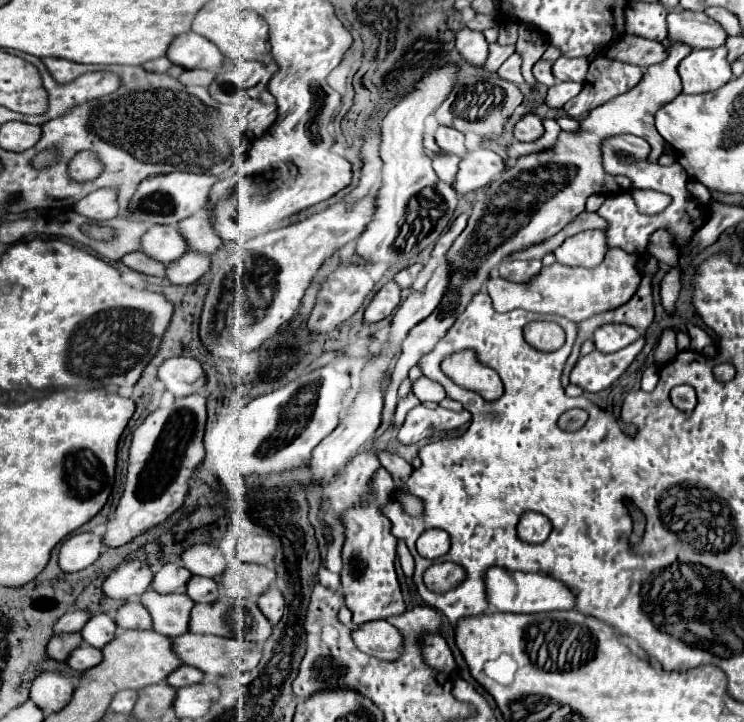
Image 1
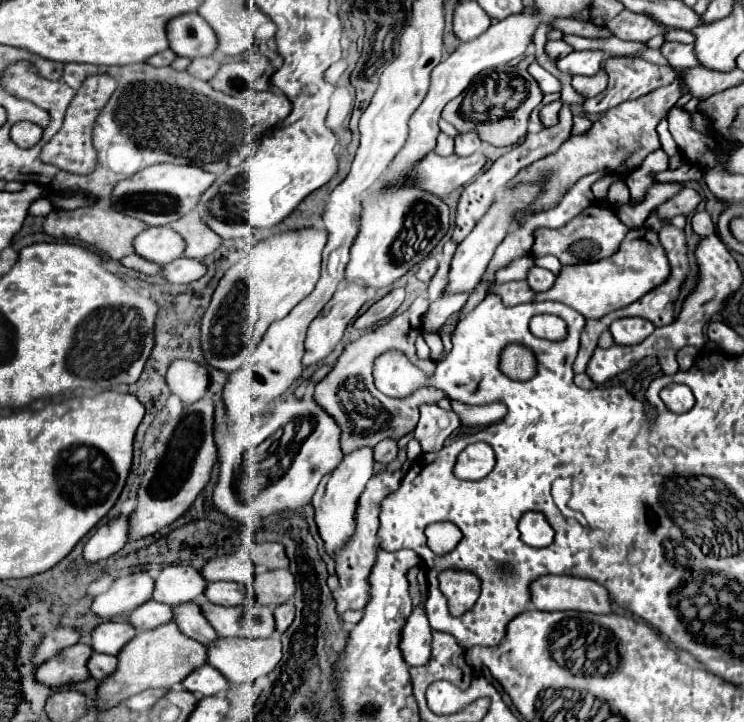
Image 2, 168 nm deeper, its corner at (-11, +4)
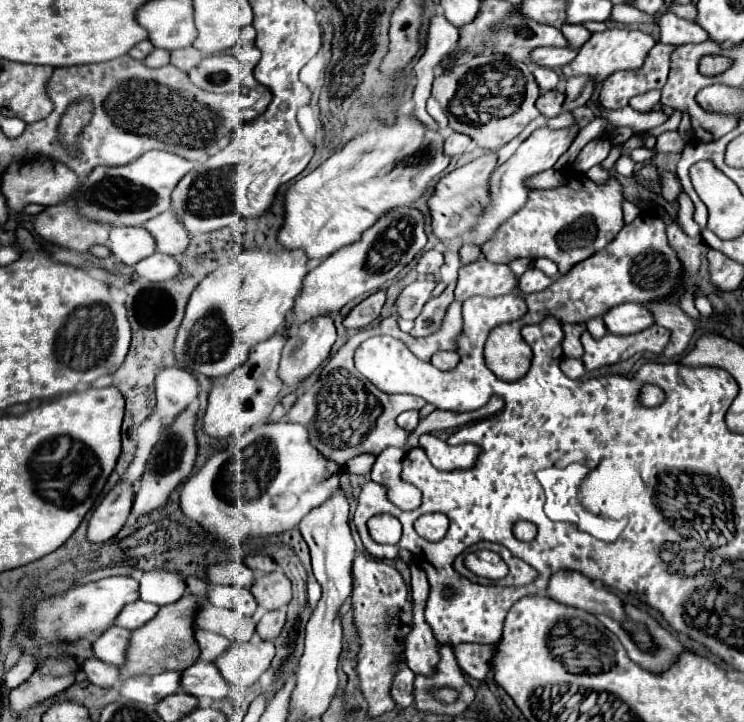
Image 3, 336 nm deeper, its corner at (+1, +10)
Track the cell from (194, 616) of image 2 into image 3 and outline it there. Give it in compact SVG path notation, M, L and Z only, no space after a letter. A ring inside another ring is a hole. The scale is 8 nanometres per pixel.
M200 627L194 629L194 637L196 637L198 645L200 645L200 651L202 651L200 659L202 661L214 661L230 645L226 637L220 637L216 633L208 633L208 631L200 629Z

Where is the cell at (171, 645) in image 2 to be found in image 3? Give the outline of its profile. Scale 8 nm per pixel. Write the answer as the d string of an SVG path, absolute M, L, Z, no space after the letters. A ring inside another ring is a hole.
M184 595L180 601L160 607L158 615L140 629L132 631L132 645L128 645L128 661L120 667L126 677L156 675L164 671L184 671L200 659L200 649L194 639L194 613L196 597Z

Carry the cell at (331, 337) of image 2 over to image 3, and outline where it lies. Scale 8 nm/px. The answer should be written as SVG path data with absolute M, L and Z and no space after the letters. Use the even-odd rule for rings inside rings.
M314 317L300 325L282 349L278 373L284 385L294 387L316 371L328 359L334 341L336 327L332 317Z

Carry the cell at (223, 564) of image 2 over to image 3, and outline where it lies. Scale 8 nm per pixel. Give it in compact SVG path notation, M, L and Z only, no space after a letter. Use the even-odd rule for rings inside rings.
M224 561L224 563L216 563L216 565L208 565L206 575L208 575L208 581L214 585L226 583L226 585L250 589L254 583L252 571L242 561Z

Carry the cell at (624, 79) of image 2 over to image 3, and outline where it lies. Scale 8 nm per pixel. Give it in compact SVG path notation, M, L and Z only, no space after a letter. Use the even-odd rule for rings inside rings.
M656 43L640 69L616 71L604 79L600 87L600 105L606 109L622 109L628 105L628 99L646 93L650 89L662 89L668 79L670 69L670 51L672 45Z

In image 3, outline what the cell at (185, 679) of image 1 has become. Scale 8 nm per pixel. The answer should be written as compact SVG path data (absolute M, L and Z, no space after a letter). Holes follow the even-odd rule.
M196 661L192 667L182 671L180 689L194 697L224 699L228 695L228 685L214 663Z

